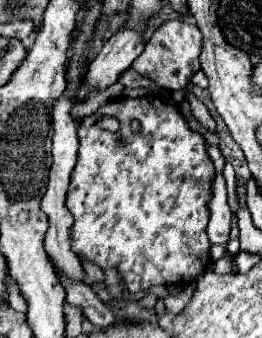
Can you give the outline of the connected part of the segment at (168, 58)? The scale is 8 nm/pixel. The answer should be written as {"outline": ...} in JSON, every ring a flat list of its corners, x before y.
{"outline":[[183,19,167,21,147,41,143,53,135,59,133,69,141,71,141,75,147,75,151,81,155,81,159,87,167,91,179,91,179,89,185,89,189,77,201,69,199,67,201,49,203,49,203,35,197,29,197,25]]}

